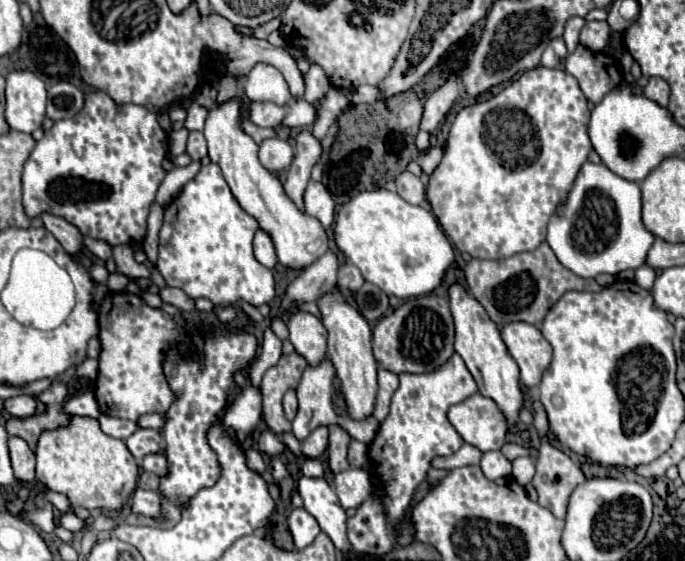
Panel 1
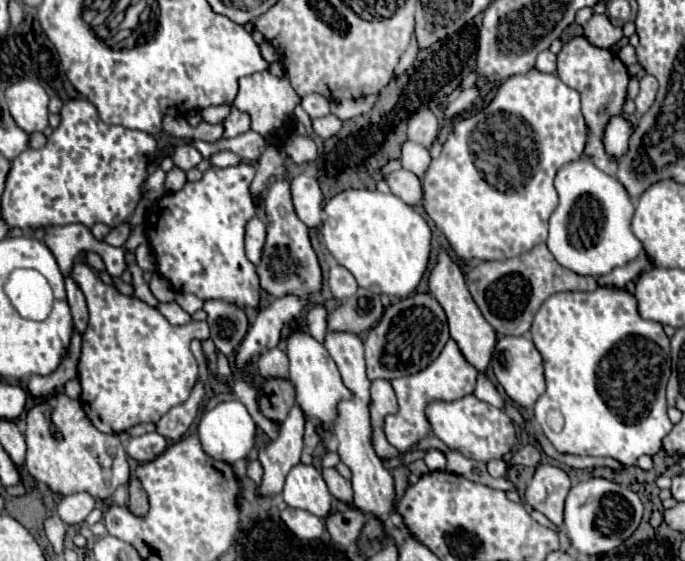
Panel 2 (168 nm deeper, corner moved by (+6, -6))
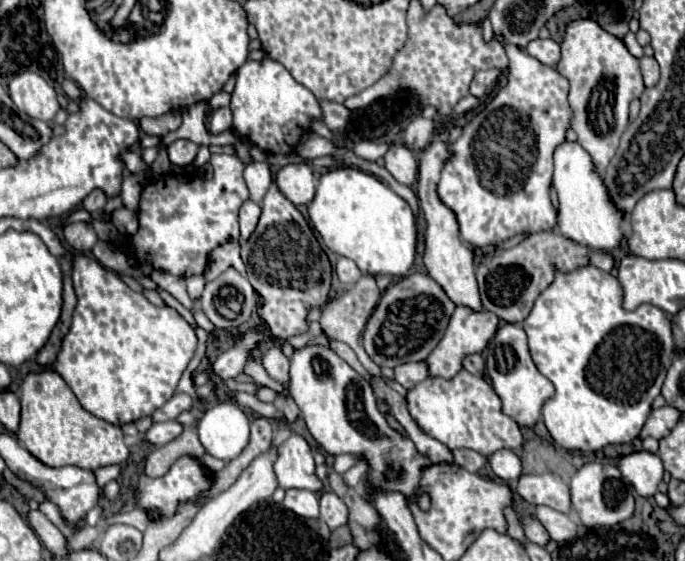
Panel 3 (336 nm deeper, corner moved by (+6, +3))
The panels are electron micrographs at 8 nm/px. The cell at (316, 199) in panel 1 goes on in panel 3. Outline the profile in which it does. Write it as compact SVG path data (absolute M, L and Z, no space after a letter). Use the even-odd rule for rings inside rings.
M287 164L277 172L275 184L279 190L295 204L313 202L315 194L315 176L307 164Z

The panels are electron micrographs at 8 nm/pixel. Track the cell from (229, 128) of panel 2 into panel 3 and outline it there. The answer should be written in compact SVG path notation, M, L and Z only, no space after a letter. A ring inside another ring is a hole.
M219 108L217 112L213 112L209 116L209 130L213 134L219 134L219 132L225 132L233 126L233 114L229 108Z

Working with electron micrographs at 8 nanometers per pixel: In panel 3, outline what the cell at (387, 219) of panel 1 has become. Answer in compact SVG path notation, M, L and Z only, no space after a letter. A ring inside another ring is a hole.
M355 166L337 168L321 176L317 194L309 204L309 218L325 246L351 258L363 274L403 278L417 254L417 218L411 206L375 176Z

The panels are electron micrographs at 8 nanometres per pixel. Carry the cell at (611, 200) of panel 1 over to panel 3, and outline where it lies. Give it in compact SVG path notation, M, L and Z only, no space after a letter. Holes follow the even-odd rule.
M565 142L555 150L553 186L559 198L557 228L561 236L581 246L587 246L589 250L609 252L613 248L619 248L619 244L625 238L625 214L609 198L609 190L603 182L603 176L593 166L591 156L577 142Z

